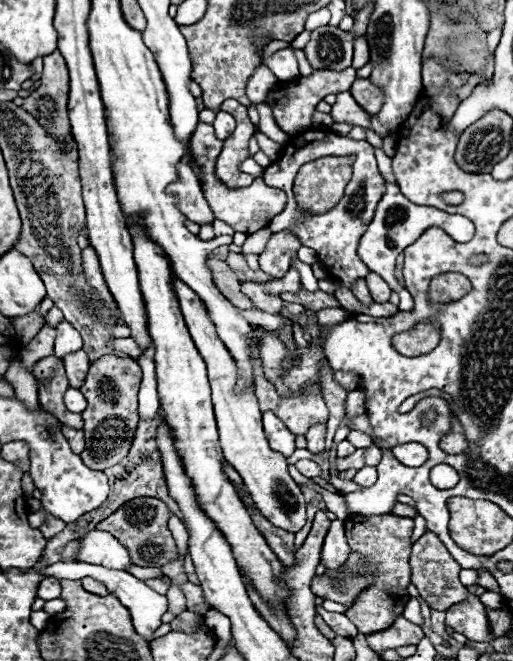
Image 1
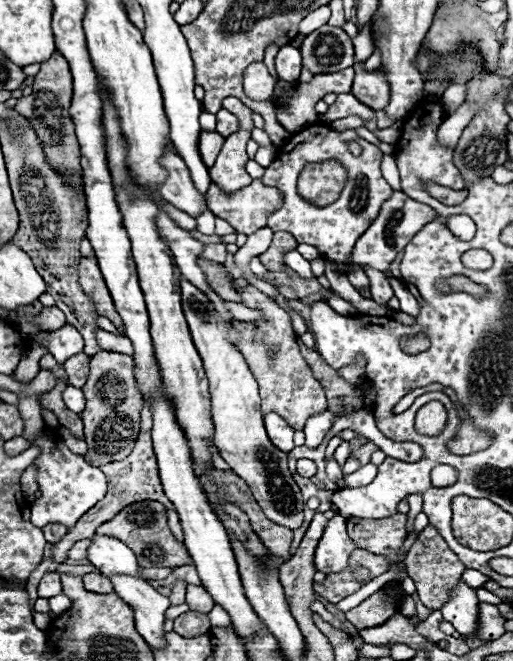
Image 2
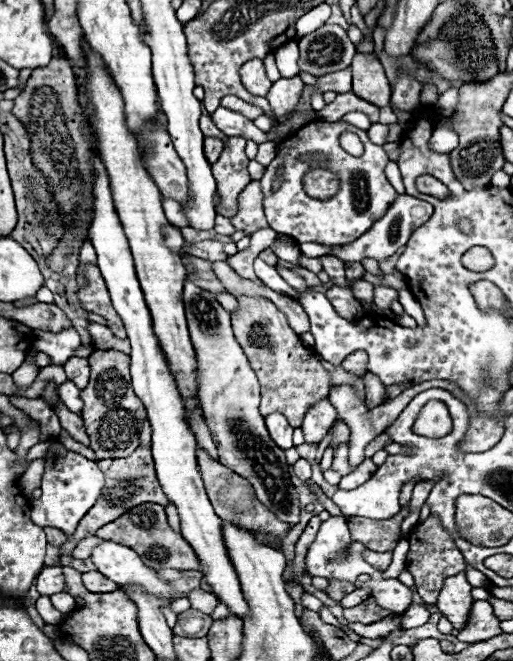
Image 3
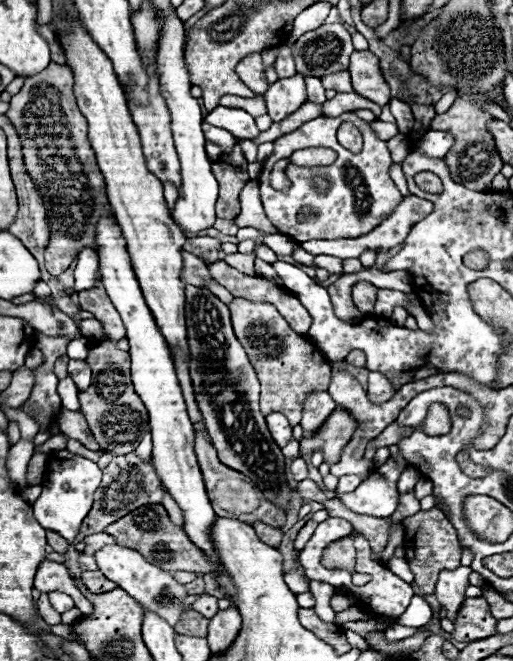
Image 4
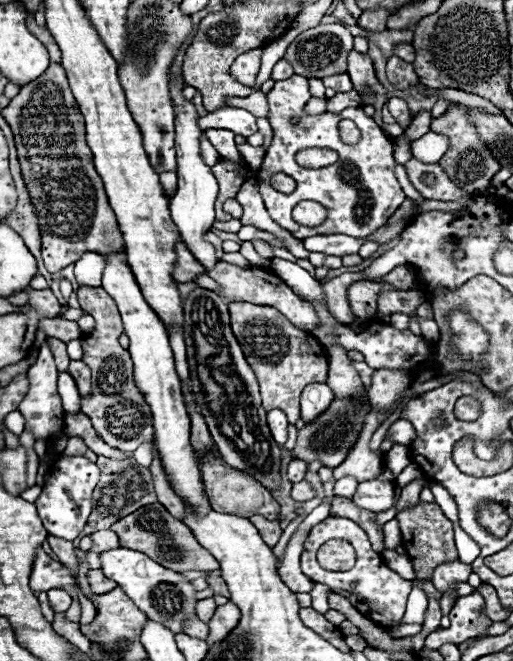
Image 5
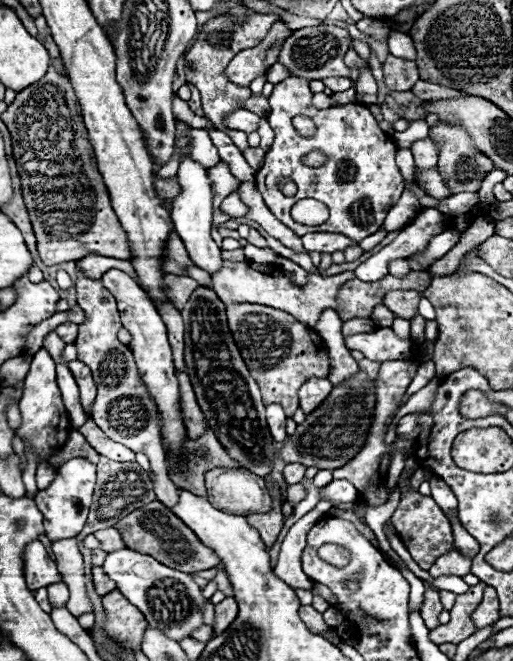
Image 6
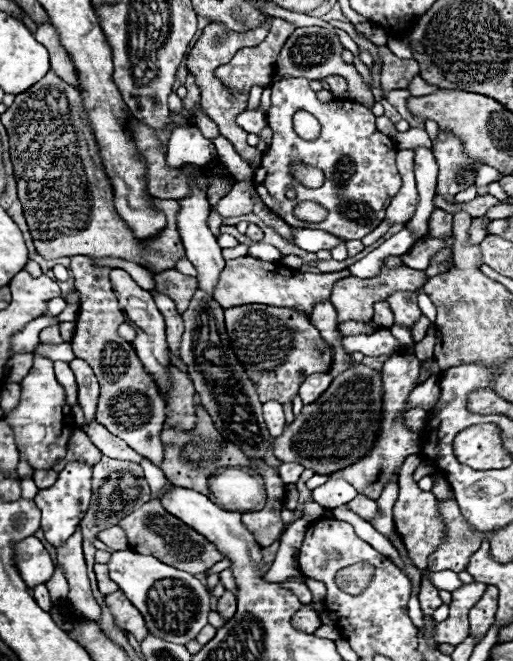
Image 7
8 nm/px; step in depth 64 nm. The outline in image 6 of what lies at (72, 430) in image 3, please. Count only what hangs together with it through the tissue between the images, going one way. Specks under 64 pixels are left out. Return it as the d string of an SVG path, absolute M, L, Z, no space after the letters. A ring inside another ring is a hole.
M88 418L80 428L72 428L72 430L78 430L80 434L84 434L84 438L88 440L88 444L100 454L100 456L106 456L110 460L134 460L134 452L128 450L126 446L118 444L118 442L112 442L104 436L104 432L92 422L92 418Z

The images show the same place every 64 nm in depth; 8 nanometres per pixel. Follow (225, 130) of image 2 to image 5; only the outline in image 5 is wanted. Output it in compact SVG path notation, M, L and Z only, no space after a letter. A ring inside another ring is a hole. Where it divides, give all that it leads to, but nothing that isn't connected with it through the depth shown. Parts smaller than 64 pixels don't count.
M230 106L218 108L218 112L212 112L204 118L200 118L198 124L200 124L202 130L206 130L206 128L226 128L226 130L238 134L238 136L244 136L244 138L258 132L256 118L250 112L246 112L242 108L230 108Z

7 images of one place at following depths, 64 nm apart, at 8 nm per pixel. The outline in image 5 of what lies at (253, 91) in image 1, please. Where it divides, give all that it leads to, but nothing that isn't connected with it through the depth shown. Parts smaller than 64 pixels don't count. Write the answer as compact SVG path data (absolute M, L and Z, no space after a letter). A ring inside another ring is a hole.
M256 48L256 50L248 50L244 54L240 54L236 58L236 62L232 64L230 68L230 74L242 82L244 86L254 86L256 84L256 76L260 72L260 54L262 54L262 48Z

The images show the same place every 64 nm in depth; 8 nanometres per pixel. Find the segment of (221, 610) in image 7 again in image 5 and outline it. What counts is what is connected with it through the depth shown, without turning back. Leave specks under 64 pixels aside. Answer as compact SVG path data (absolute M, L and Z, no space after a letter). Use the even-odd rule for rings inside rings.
M228 602L224 606L218 606L214 618L208 624L210 634L208 634L206 642L208 644L218 644L218 640L226 640L226 636L236 628L238 618L240 618L240 610L232 602Z

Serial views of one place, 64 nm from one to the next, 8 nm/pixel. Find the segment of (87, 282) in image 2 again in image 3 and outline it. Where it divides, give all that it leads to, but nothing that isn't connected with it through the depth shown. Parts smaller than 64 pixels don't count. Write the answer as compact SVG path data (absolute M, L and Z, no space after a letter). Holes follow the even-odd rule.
M82 264L78 268L78 272L86 278L86 286L80 288L78 296L82 300L82 306L92 312L92 314L100 314L108 320L108 328L114 332L114 336L118 338L126 338L126 330L122 326L122 320L120 316L114 312L112 308L112 302L110 302L110 296L108 296L108 290L106 290L106 284L100 276L100 270L96 266L90 266L90 264Z

